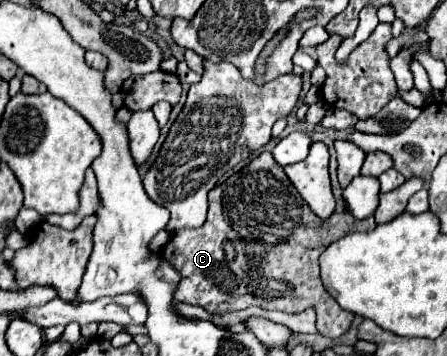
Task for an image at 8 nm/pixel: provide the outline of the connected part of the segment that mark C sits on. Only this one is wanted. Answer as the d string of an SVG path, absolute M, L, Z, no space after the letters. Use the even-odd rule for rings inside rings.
M263 151L263 153L259 153L247 167L243 167L239 173L233 173L227 181L223 181L221 185L217 185L217 187L213 187L213 189L209 191L209 213L207 213L207 221L203 223L203 227L199 227L199 229L183 229L181 233L173 235L173 237L169 239L169 243L163 247L163 257L165 257L177 271L181 271L181 283L179 283L179 287L177 287L177 291L175 291L175 301L179 301L179 303L199 305L199 307L207 309L209 313L241 311L241 309L247 309L247 307L253 307L253 305L257 305L257 307L261 307L261 309L277 309L277 311L285 311L285 313L299 313L299 311L305 311L307 307L313 307L313 309L317 311L317 329L319 329L319 333L325 335L325 337L341 337L343 333L349 331L349 327L351 327L351 323L353 323L353 319L355 319L357 315L341 309L341 305L339 305L333 297L329 297L329 293L325 291L325 287L323 287L323 283L321 283L321 277L319 277L319 257L321 257L323 249L329 247L333 241L339 241L341 237L345 237L345 235L349 235L349 233L353 233L353 231L357 231L357 229L359 229L359 231L373 231L375 225L377 225L377 223L375 223L373 217L363 219L363 221L361 221L361 219L357 221L357 219L355 219L351 213L347 213L347 211L345 211L345 213L333 213L327 221L319 219L319 217L309 209L309 205L303 201L303 197L301 197L299 191L293 187L293 183L289 181L289 177L283 173L283 167L277 165L277 161L273 159L271 153Z

